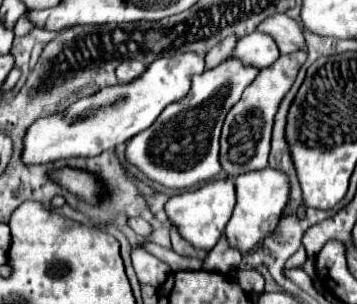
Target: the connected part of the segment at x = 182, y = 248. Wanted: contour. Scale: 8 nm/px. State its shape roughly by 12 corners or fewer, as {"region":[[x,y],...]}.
{"region":[[172,231],[172,249],[184,257],[204,259],[206,251],[194,249]]}

